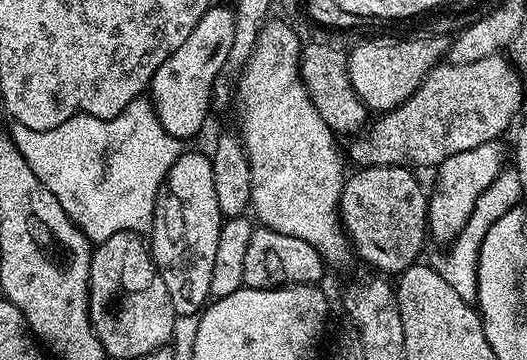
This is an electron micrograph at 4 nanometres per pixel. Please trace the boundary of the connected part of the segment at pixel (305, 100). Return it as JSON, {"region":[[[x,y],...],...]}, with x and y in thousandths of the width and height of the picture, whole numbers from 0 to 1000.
{"region":[[[518,50],[507,53],[493,78],[484,133],[452,214],[450,364],[467,411],[467,436],[474,442],[478,589],[495,631],[514,633],[531,650],[554,650],[554,661],[577,661],[584,683],[611,708],[620,736],[657,733],[664,711],[668,722],[668,681],[657,636],[649,631],[641,567],[649,556],[649,519],[657,514],[658,447],[653,442],[651,414],[649,422],[641,414],[643,381],[626,358],[622,339],[615,339],[607,306],[600,306],[573,225],[573,128],[575,114],[565,111],[564,94],[546,69]]]}

